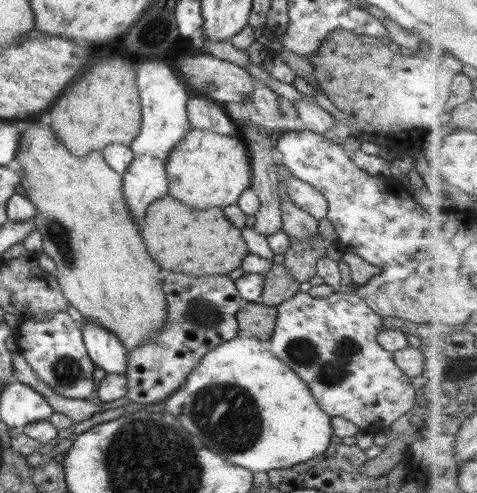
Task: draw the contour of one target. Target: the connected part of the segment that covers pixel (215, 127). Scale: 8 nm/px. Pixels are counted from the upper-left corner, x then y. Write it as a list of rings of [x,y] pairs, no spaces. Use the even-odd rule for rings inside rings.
[[[190,95],[185,110],[190,128],[215,132],[221,136],[238,137],[238,128],[218,103],[201,96]]]

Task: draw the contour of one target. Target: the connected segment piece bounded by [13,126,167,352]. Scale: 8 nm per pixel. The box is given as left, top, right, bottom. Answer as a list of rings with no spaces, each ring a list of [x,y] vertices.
[[[49,126],[19,130],[13,162],[16,162],[21,173],[19,184],[27,193],[27,200],[35,206],[32,218],[34,229],[41,234],[42,252],[51,257],[55,264],[52,273],[59,283],[63,298],[82,317],[93,320],[101,328],[115,334],[126,352],[141,346],[143,338],[155,336],[163,328],[167,316],[160,268],[147,254],[140,227],[135,225],[131,213],[127,211],[121,190],[121,175],[105,164],[99,150],[83,158],[69,154],[69,150],[57,140]]]

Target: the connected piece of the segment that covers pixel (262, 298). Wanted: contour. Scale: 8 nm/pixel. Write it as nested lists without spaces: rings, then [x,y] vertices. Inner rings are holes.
[[[272,262],[271,268],[263,272],[263,278],[264,285],[256,300],[257,304],[276,307],[299,290],[299,283],[287,272],[283,264]]]

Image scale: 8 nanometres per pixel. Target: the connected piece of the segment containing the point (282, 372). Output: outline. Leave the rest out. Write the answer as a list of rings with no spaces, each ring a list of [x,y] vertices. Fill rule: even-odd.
[[[239,336],[222,342],[205,353],[187,375],[183,386],[159,405],[159,408],[165,406],[167,413],[171,412],[183,429],[197,436],[205,448],[252,474],[289,468],[317,457],[327,449],[332,435],[330,417],[317,407],[310,390],[297,374],[272,355],[269,346],[269,341]]]

